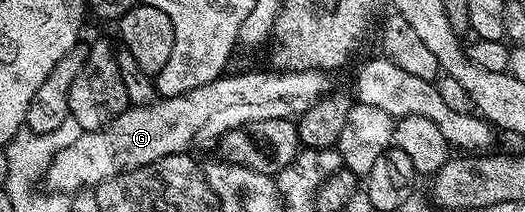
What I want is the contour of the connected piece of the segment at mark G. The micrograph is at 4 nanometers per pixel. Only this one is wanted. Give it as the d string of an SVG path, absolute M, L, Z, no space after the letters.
M301 70L298 72L270 71L271 73L237 73L234 77L222 75L195 91L187 91L178 97L161 97L150 105L134 105L118 115L108 126L93 132L81 132L71 147L58 148L51 167L45 173L44 184L52 192L72 195L82 189L102 185L107 179L125 172L155 163L167 155L186 152L192 141L221 139L234 129L244 130L269 119L299 119L311 106L330 92L328 72Z

